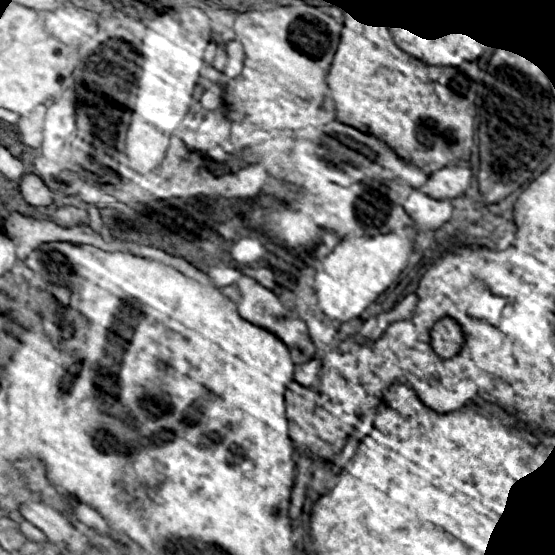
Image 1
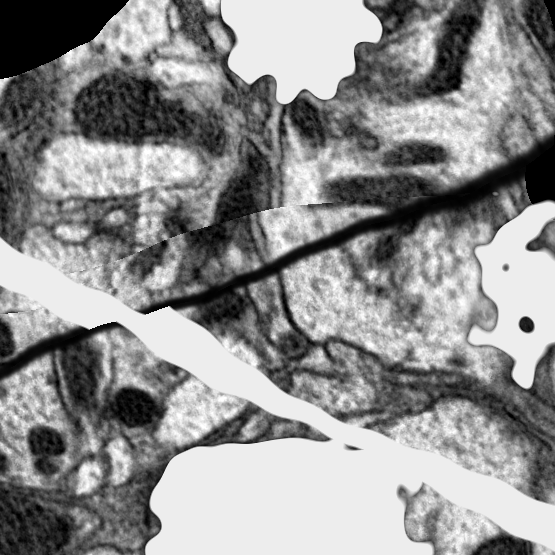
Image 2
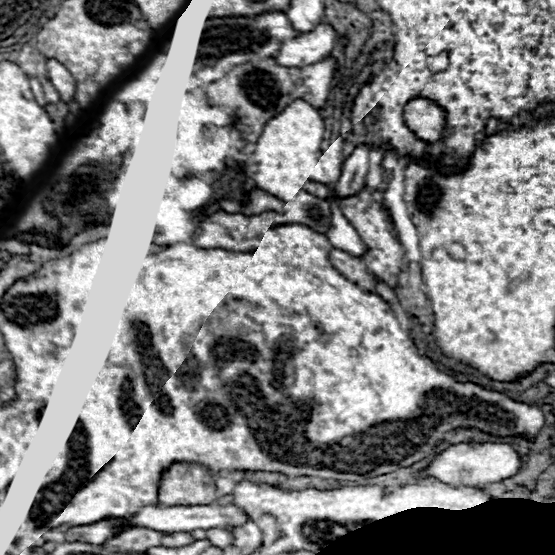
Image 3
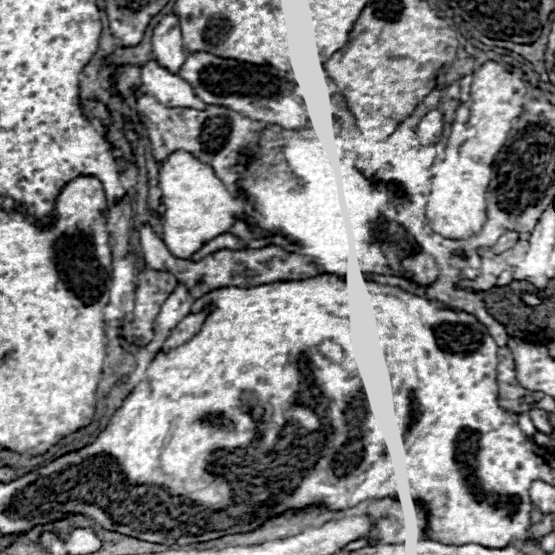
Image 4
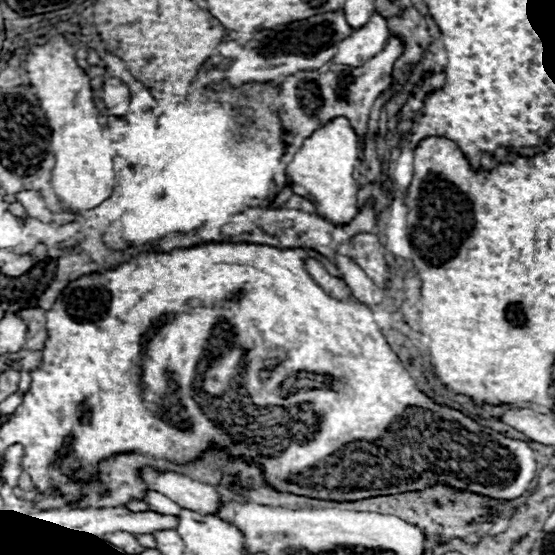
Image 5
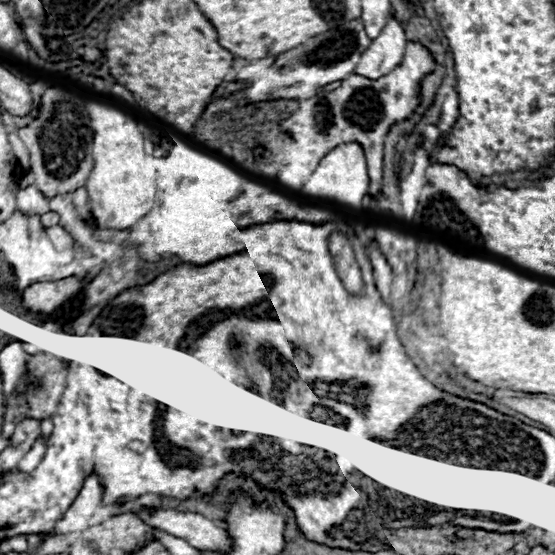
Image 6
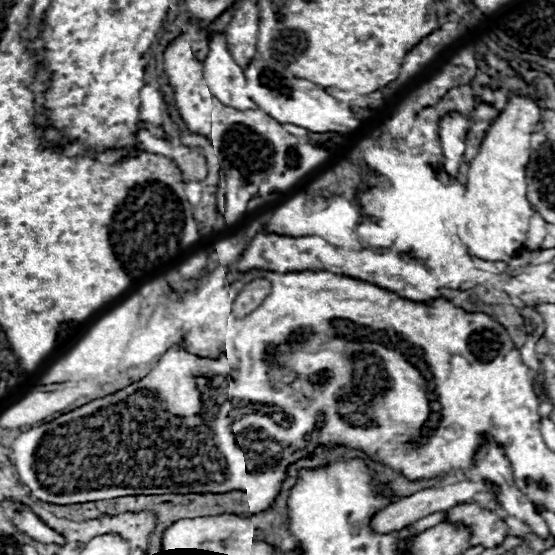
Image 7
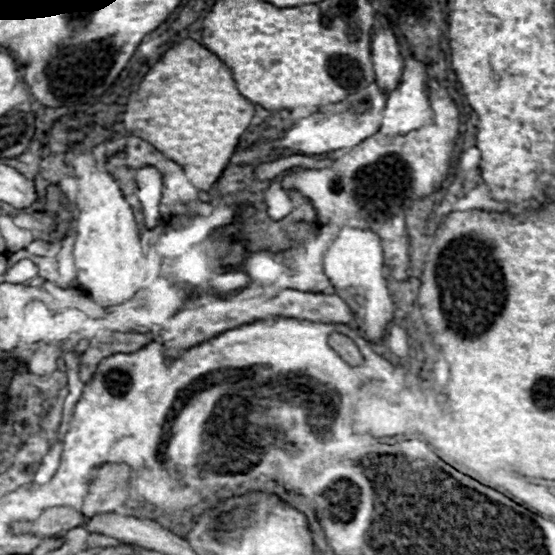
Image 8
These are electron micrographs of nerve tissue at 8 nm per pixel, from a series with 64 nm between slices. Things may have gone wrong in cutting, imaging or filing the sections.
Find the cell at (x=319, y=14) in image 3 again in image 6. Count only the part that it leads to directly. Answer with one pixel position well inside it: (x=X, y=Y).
(x=377, y=8)

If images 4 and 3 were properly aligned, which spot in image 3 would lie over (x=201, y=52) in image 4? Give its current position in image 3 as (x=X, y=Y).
(x=269, y=6)

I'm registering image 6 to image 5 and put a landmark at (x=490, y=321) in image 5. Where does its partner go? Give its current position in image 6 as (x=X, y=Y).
(x=513, y=317)

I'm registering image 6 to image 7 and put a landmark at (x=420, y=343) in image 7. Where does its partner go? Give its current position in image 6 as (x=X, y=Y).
(x=191, y=311)

